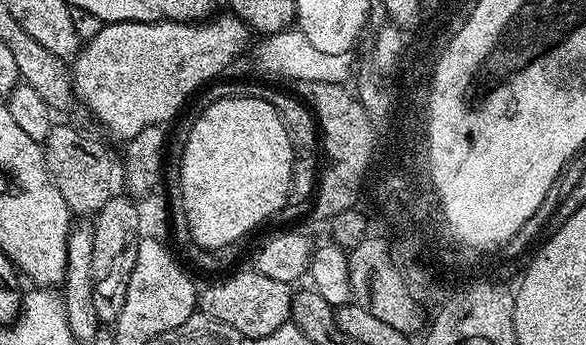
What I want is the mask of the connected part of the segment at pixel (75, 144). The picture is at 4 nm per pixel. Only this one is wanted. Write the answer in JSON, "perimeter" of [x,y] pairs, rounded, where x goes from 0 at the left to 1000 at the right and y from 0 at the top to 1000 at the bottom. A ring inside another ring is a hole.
{"perimeter":[[[94,357],[92,374],[75,409],[82,504],[92,519],[96,551],[102,551],[109,586],[116,586],[121,617],[133,632],[154,632],[166,620],[208,545],[212,487],[181,443],[167,406],[131,383],[119,359]]]}

